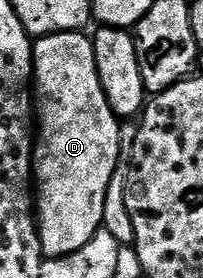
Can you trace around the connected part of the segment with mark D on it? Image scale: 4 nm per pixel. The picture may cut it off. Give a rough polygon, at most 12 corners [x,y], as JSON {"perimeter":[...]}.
{"perimeter":[[82,31],[33,44],[43,256],[99,230],[124,143]]}

